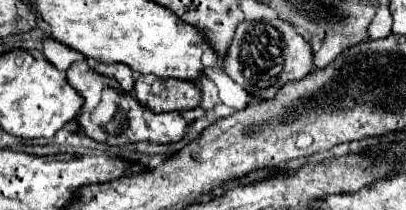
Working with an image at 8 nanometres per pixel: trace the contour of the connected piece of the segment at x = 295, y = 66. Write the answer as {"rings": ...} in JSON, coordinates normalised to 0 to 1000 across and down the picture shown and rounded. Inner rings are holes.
{"rings":[[[695,90],[601,100],[581,138],[571,224],[552,271],[552,348],[591,395],[611,443],[645,471],[675,471],[709,395],[754,367],[773,338],[773,243],[729,138]]]}

